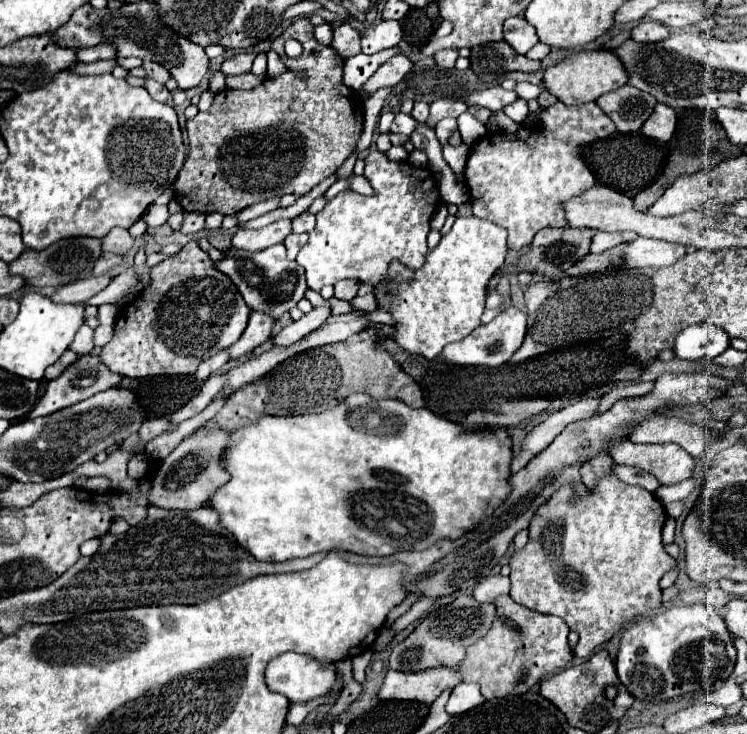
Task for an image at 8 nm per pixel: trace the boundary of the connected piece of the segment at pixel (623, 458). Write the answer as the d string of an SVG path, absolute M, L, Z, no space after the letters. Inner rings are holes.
M630 440L614 444L610 450L616 464L636 466L658 478L660 484L682 482L694 472L694 458L678 444L634 444Z

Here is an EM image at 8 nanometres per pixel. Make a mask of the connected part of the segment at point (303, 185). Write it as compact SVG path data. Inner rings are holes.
M300 18L288 26L288 30L278 36L272 44L284 64L286 72L276 78L268 78L252 90L222 90L216 94L208 112L198 112L188 120L188 156L178 180L174 182L174 200L182 206L184 212L220 212L224 216L238 214L246 206L256 202L294 194L304 196L316 184L334 174L342 162L356 150L356 142L362 132L362 102L360 96L342 84L342 66L344 60L336 54L332 46L322 46L312 36L312 22ZM286 40L298 40L302 44L302 54L298 58L288 58L284 54Z

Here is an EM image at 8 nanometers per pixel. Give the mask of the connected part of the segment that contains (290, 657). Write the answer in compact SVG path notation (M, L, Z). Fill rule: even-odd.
M286 652L276 656L268 668L266 668L266 684L272 692L284 694L292 704L294 702L306 702L316 696L322 696L330 692L330 688L336 682L336 666L334 662L322 662L316 660L308 654L296 654L296 652Z

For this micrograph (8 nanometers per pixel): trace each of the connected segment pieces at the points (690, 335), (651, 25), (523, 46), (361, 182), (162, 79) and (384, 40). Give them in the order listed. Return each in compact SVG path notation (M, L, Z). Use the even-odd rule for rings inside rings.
M702 322L688 326L676 338L676 356L684 360L716 358L730 346L730 336L714 324Z
M644 20L644 22L640 22L638 26L632 28L632 40L640 42L640 44L666 40L668 36L670 36L668 28L664 24L660 24L660 22L654 22L654 20Z
M514 16L504 22L504 40L518 54L526 54L538 42L538 36L536 36L534 28L526 22L524 16Z
M352 175L349 179L350 189L364 194L371 195L373 190L369 181L364 177L364 175L356 176Z
M143 60L143 68L146 72L146 77L156 78L159 83L166 84L166 82L171 78L170 72L166 72L164 66L157 62Z
M384 20L374 26L366 26L360 36L360 46L364 54L376 54L380 50L392 48L402 40L402 28L396 20Z

